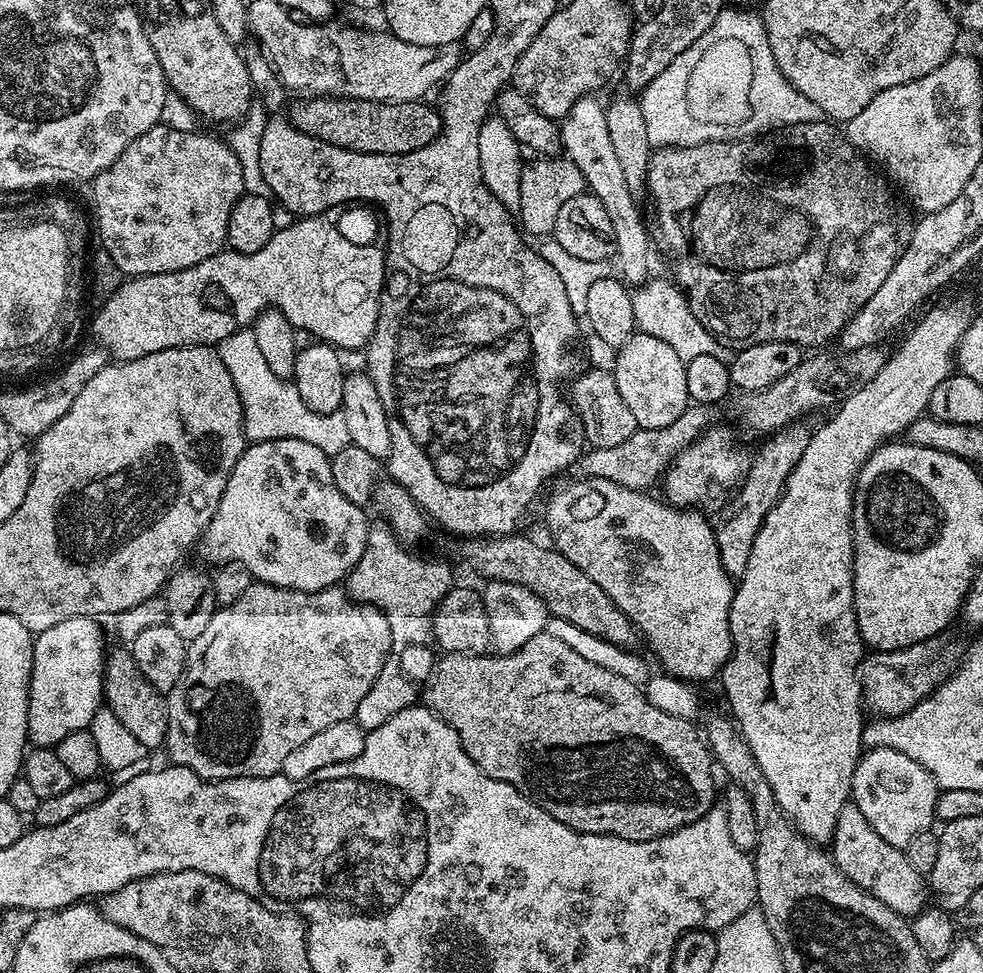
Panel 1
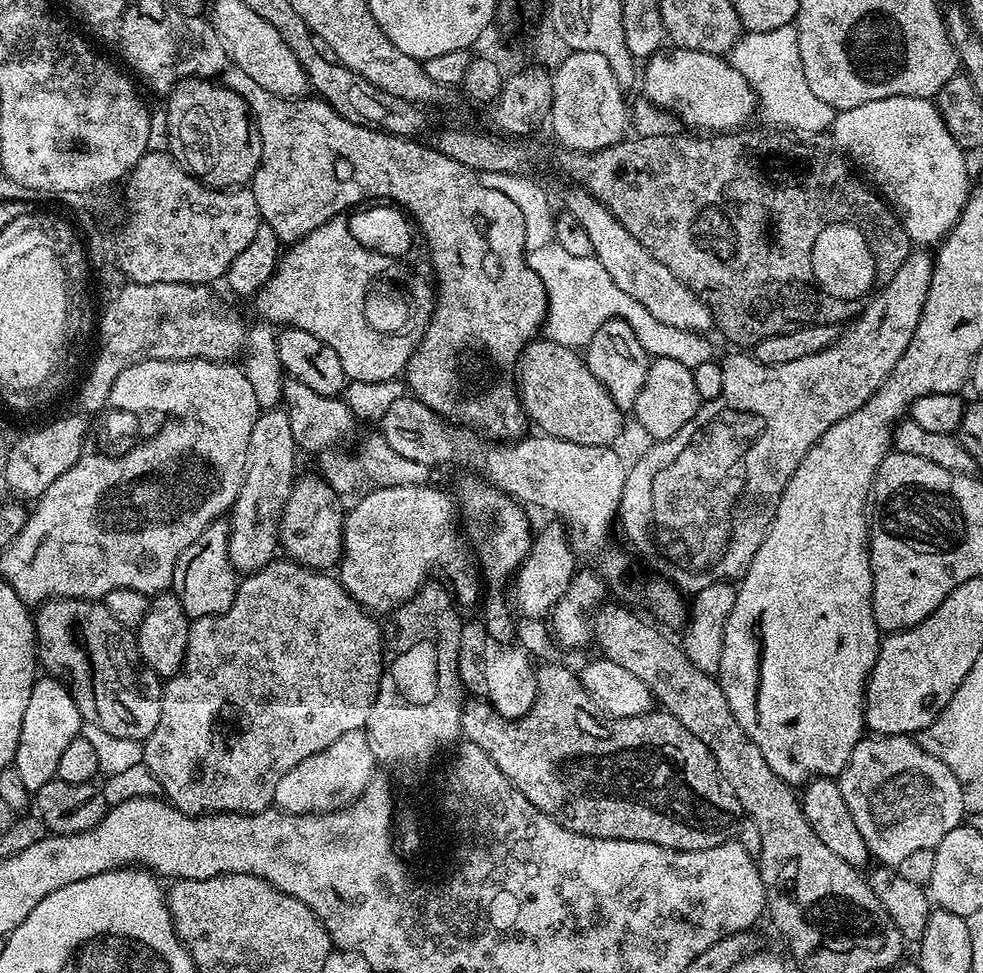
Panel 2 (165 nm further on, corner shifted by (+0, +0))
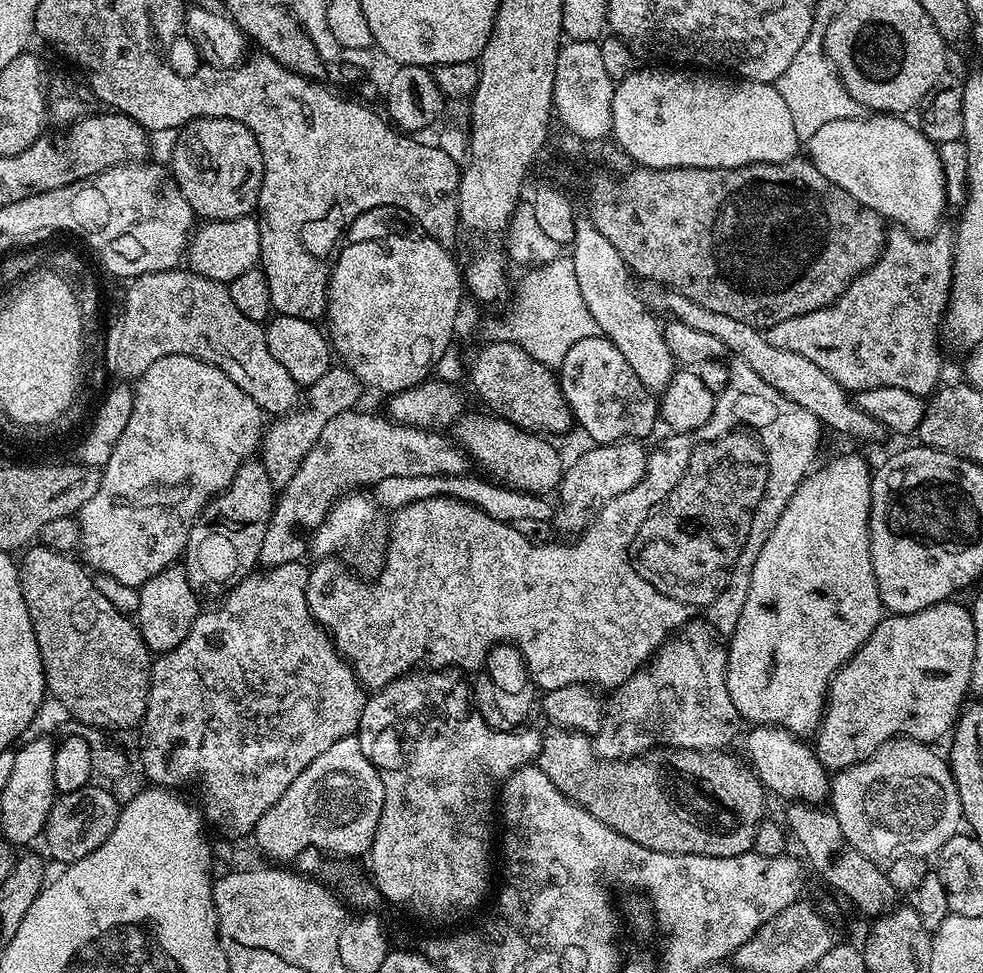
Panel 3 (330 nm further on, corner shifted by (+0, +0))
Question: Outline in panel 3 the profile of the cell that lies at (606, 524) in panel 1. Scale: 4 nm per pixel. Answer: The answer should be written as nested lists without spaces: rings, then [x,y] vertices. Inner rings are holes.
[[[465,414],[454,425],[455,443],[464,449],[473,461],[476,460],[499,483],[517,488],[520,492],[548,494],[559,485],[564,474],[565,465],[560,464],[560,456],[551,444],[551,439],[527,430],[521,430],[518,425],[511,424],[495,414],[489,416],[471,416]]]

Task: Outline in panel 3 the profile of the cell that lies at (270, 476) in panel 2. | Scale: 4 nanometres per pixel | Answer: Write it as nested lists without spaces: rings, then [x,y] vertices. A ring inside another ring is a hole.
[[[333,366],[326,370],[326,374],[322,374],[322,378],[318,378],[318,382],[307,385],[306,404],[308,400],[308,408],[297,407],[291,412],[284,413],[283,416],[273,419],[267,425],[258,449],[258,459],[261,464],[266,466],[266,474],[270,474],[273,488],[282,489],[286,486],[286,482],[290,482],[290,478],[294,478],[294,470],[298,470],[298,466],[302,466],[302,458],[306,458],[306,454],[310,454],[310,446],[314,446],[314,442],[318,442],[318,434],[322,434],[326,422],[330,422],[330,418],[334,418],[340,412],[355,409],[359,405],[356,403],[360,400],[360,391],[362,391],[360,379],[349,368]]]

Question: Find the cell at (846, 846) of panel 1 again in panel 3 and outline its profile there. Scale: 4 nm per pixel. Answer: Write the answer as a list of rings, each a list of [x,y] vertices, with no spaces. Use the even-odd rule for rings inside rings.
[[[771,724],[753,727],[751,731],[752,733],[748,736],[749,761],[747,760],[747,763],[771,795],[773,792],[774,795],[781,796],[784,802],[803,802],[813,806],[823,805],[829,799],[829,792],[832,790],[830,772],[822,766],[811,743],[805,742],[792,732],[787,732],[785,728],[778,728]]]

